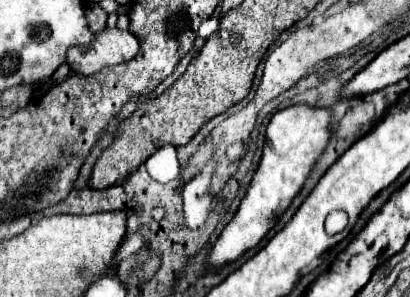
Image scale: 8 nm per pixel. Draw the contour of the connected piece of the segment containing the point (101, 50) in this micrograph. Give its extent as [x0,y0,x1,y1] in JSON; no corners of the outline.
[68,27,140,77]

